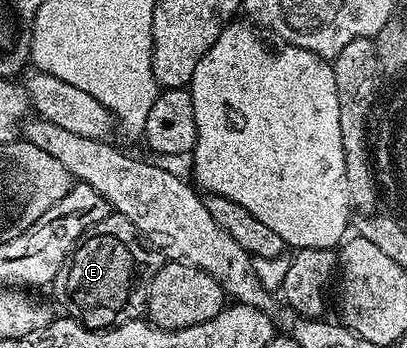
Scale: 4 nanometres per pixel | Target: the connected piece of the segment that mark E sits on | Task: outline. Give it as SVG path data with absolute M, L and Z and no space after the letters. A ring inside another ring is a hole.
M111 214L77 240L64 266L60 266L60 274L56 274L52 291L66 307L65 315L79 320L85 328L116 328L145 313L152 278L156 278L163 263L162 253L148 243L128 218Z

